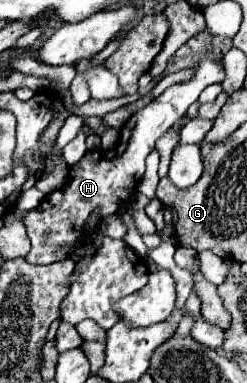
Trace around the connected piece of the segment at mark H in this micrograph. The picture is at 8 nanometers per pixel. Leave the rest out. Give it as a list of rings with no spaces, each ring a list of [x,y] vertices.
[[[200,53],[196,79],[192,79],[192,83],[170,87],[158,99],[138,109],[122,127],[122,141],[114,149],[110,151],[92,149],[80,159],[80,163],[70,167],[68,183],[62,189],[52,191],[48,197],[42,199],[42,203],[36,209],[24,215],[22,221],[26,225],[26,233],[32,245],[30,253],[24,259],[34,265],[48,265],[66,259],[68,249],[86,239],[86,225],[96,209],[100,209],[100,219],[104,219],[126,207],[134,195],[134,191],[130,189],[134,189],[144,175],[146,157],[154,151],[154,143],[174,125],[174,121],[178,121],[186,113],[186,109],[198,99],[206,85],[222,81],[224,67],[214,61],[212,53]]]

